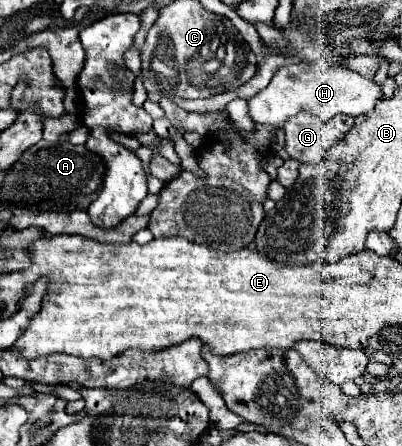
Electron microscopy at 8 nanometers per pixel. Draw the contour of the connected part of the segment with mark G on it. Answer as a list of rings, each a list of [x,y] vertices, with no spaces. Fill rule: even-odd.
[[[298,112],[284,124],[284,148],[290,154],[290,158],[316,164],[324,158],[324,152],[334,142],[338,142],[352,126],[354,118],[346,114],[336,114],[334,118],[324,122],[310,112]]]

